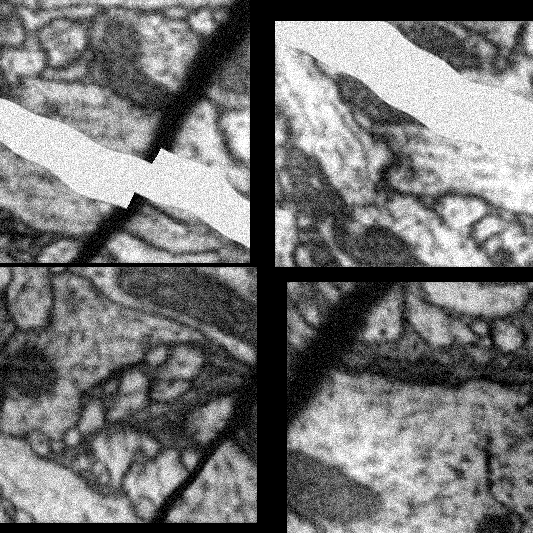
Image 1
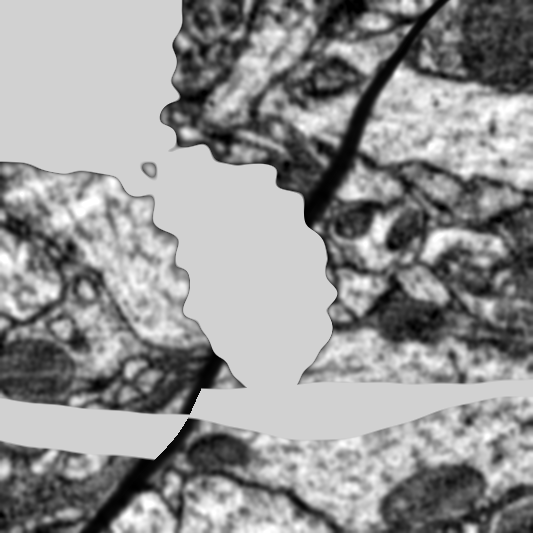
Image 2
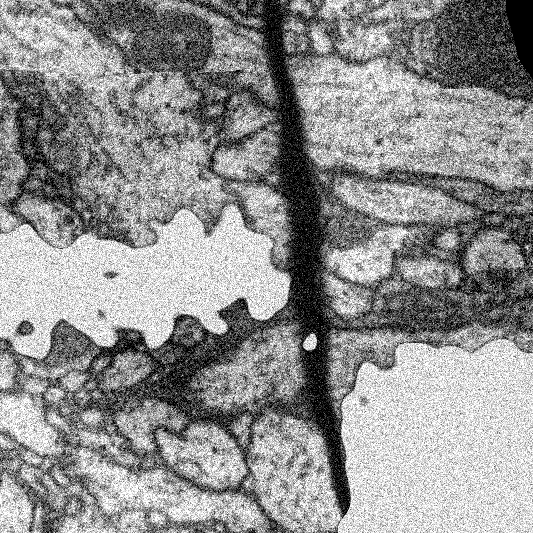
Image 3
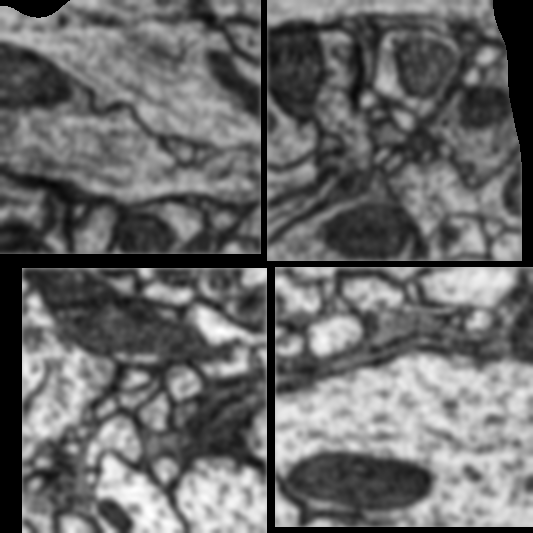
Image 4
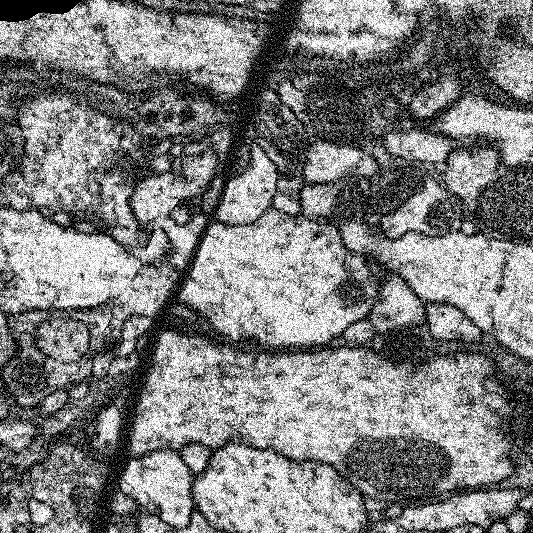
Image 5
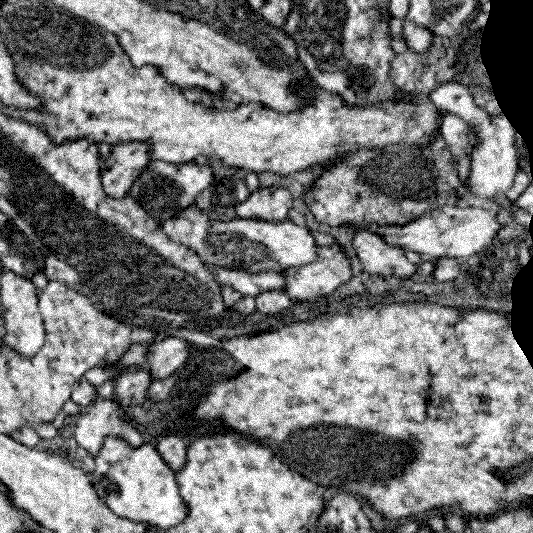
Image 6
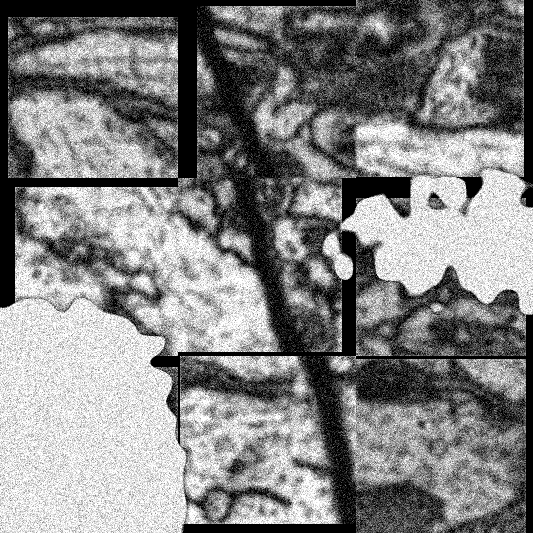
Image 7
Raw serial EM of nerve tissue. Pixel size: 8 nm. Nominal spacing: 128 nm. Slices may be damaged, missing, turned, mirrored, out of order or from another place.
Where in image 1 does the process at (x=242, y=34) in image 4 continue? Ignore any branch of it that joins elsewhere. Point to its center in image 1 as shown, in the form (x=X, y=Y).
(x=65, y=40)

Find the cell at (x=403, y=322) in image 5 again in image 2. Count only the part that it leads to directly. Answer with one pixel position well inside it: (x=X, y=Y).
(x=359, y=291)

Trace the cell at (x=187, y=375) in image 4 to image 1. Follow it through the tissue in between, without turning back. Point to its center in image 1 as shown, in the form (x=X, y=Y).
(x=184, y=363)

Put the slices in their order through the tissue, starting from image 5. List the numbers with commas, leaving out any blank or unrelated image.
5, 7, 2, 3, 1, 6, 4

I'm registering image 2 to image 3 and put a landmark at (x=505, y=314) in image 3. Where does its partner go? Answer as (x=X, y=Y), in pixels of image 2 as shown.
(x=485, y=317)

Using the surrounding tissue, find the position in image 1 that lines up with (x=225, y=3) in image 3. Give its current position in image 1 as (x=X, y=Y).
(x=516, y=36)

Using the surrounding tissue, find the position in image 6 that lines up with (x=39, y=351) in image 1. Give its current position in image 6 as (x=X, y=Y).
(x=25, y=357)

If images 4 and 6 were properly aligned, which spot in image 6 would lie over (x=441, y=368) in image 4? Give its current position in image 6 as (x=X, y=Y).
(x=414, y=318)

